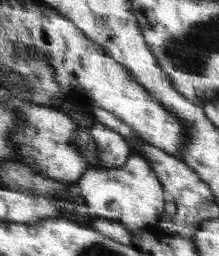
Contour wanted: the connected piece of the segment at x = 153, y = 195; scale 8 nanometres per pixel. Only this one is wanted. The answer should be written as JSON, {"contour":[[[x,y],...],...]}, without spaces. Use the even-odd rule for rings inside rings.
{"contour":[[[131,154],[127,162],[119,168],[102,168],[101,170],[89,168],[85,171],[84,177],[74,185],[96,217],[121,223],[133,233],[150,231],[160,236],[174,235],[168,233],[158,220],[164,211],[167,196],[156,172],[149,166],[144,156]]]}

